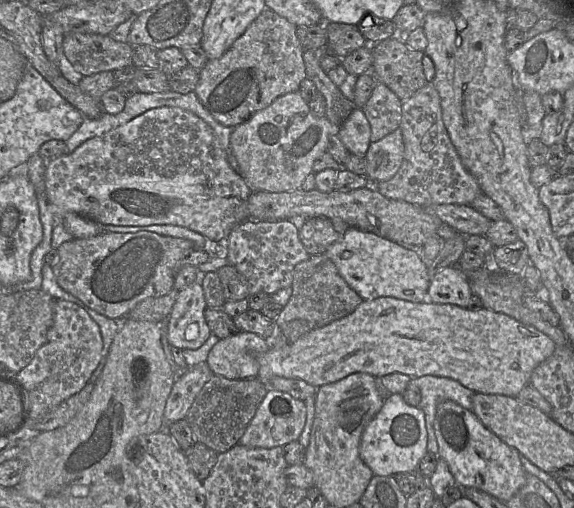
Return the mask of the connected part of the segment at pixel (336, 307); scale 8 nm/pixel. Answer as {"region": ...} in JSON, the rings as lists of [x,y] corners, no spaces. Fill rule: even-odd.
{"region":[[[325,254],[311,255],[307,260],[298,263],[293,270],[291,288],[291,297],[275,320],[274,334],[265,339],[269,348],[281,348],[288,344],[282,333],[282,328],[288,322],[302,319],[307,321],[310,330],[320,328],[350,315],[363,301],[361,296],[346,283],[335,264]]]}

